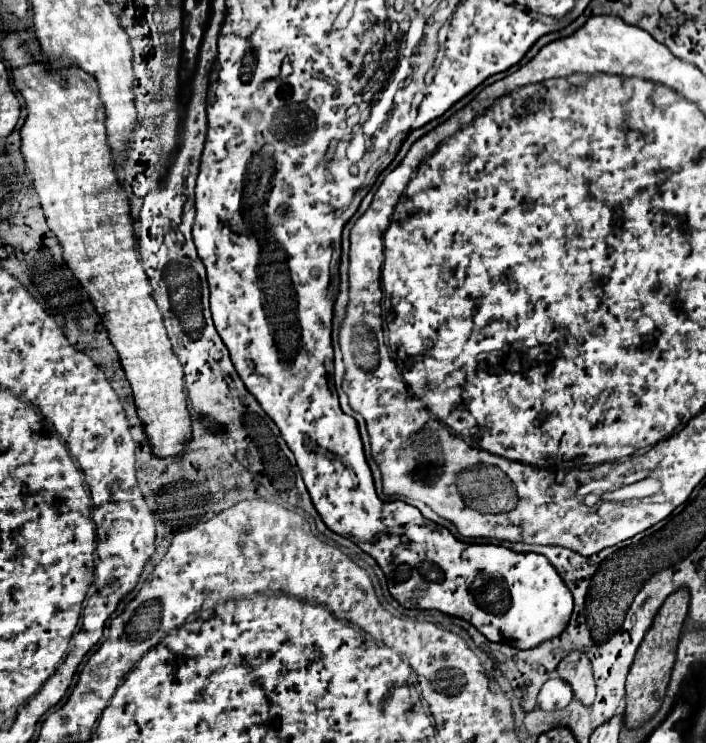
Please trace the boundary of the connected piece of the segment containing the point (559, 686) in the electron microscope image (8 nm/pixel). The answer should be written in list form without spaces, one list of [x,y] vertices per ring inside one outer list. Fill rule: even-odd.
[[[551,678],[543,684],[537,698],[537,706],[541,710],[561,710],[571,700],[573,700],[573,690],[569,688],[569,684],[563,682],[561,678]]]

